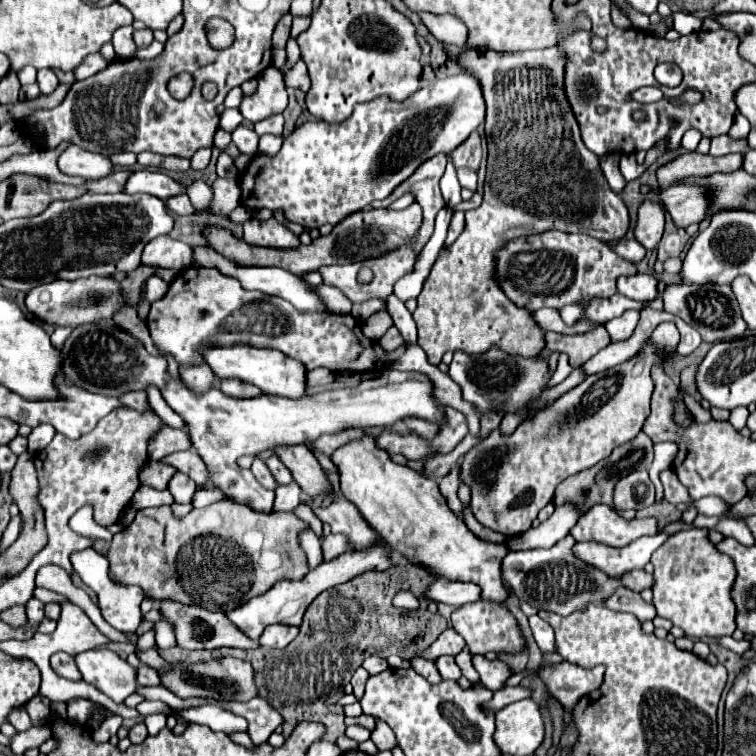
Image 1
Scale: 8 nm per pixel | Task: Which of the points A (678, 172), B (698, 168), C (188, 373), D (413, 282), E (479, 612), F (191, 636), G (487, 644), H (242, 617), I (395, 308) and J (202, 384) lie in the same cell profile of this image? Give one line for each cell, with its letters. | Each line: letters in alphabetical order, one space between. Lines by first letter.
A B
C J
D
E G
F
H
I

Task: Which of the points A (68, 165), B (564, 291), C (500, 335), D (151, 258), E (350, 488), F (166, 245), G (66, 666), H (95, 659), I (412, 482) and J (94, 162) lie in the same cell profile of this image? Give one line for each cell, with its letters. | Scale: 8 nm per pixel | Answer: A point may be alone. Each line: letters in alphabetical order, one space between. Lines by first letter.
A J
B
C
D F
E I
G
H

